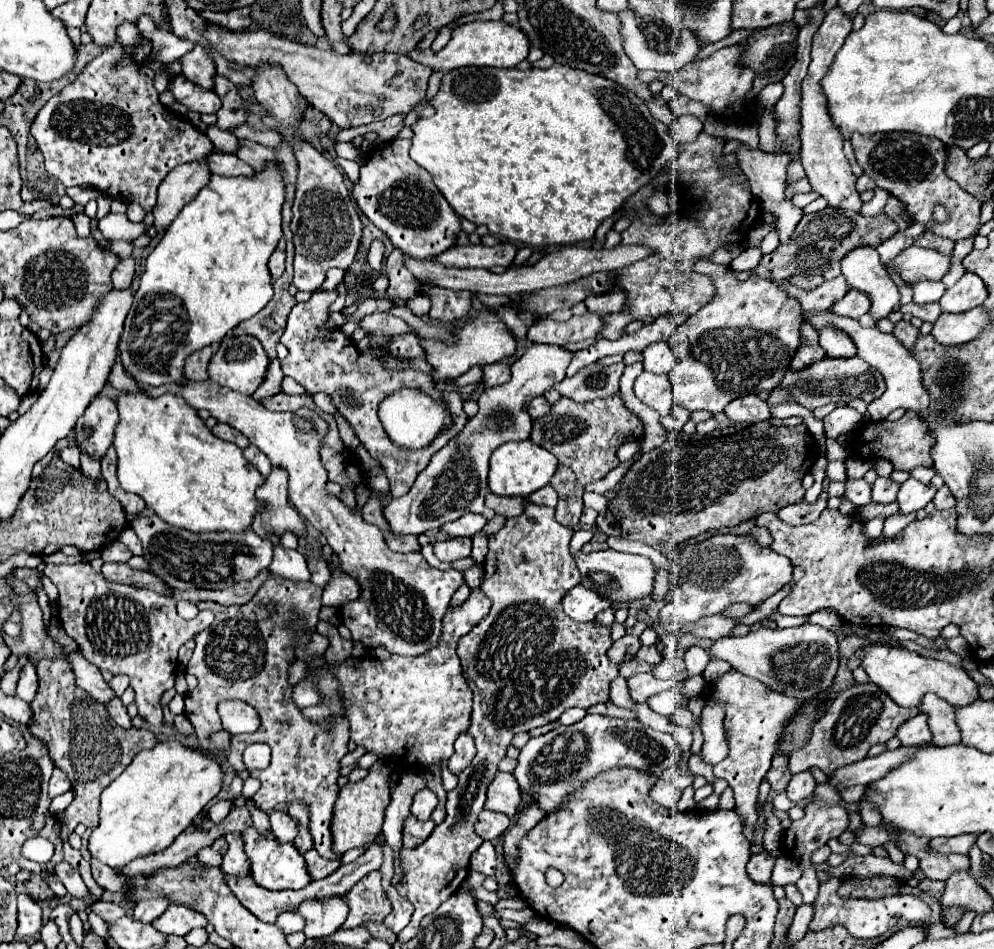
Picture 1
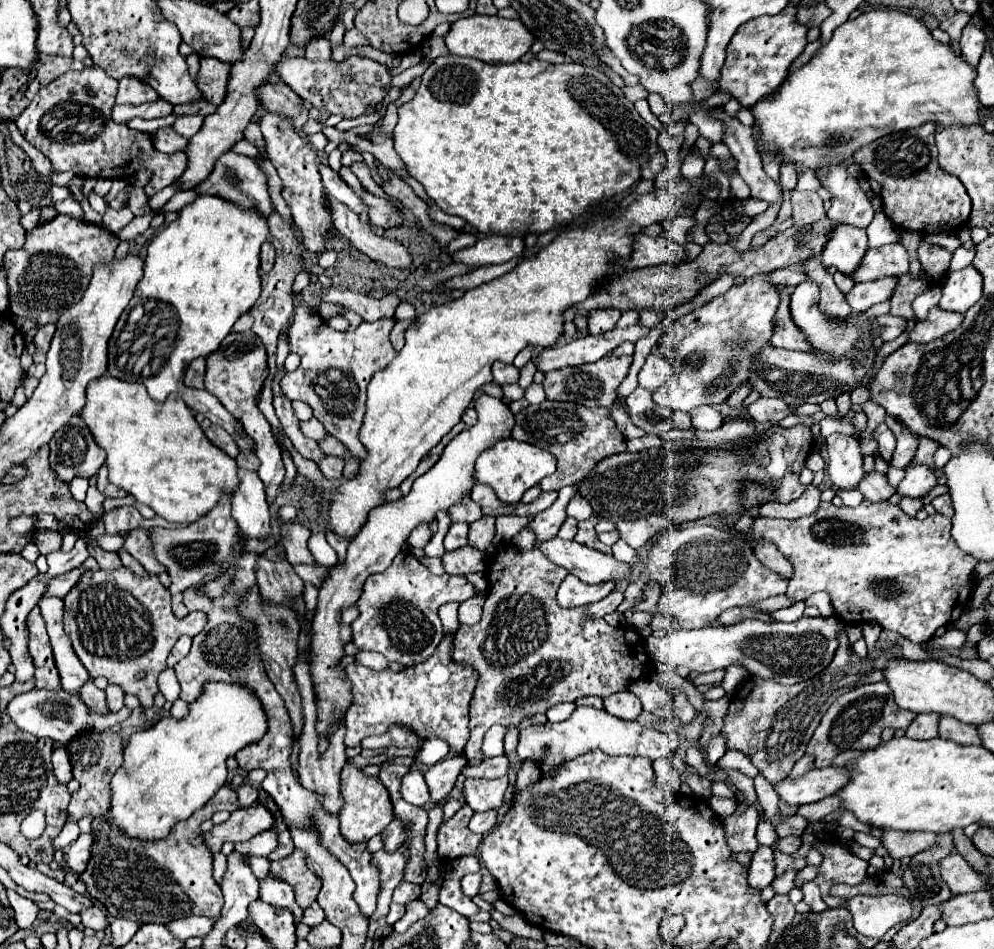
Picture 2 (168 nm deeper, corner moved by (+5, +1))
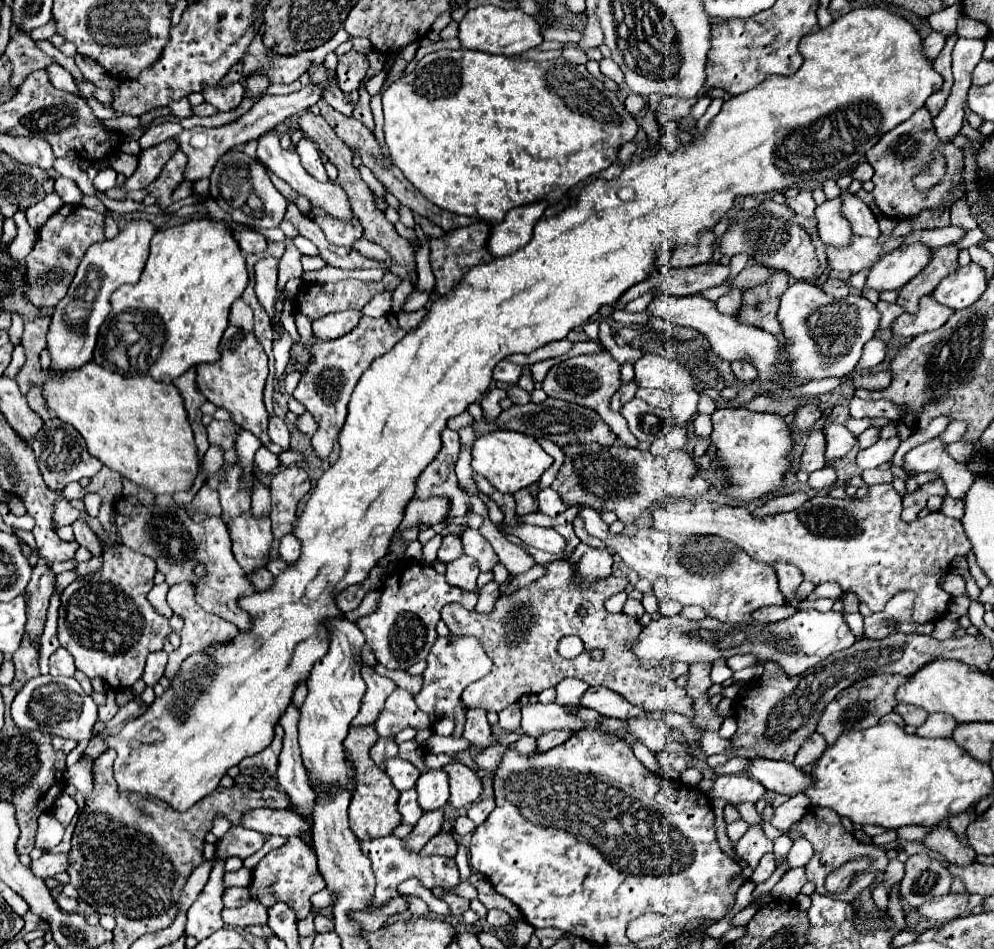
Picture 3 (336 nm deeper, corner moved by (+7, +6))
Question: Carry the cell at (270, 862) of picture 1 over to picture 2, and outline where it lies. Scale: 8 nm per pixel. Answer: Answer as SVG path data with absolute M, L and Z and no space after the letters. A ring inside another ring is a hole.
M267 875L259 885L259 897L275 909L287 909L289 913L293 913L293 923L295 927L299 925L303 917L303 909L295 903L295 895L291 887L287 887L287 883L275 881L271 879L271 875Z

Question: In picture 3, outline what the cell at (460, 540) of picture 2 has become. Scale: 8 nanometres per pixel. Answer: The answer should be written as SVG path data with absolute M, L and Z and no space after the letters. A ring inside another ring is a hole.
M449 534L449 536L445 536L443 538L443 544L439 549L439 560L441 562L451 562L453 558L459 558L463 554L463 542L461 542L461 538L459 536L455 536L455 534Z

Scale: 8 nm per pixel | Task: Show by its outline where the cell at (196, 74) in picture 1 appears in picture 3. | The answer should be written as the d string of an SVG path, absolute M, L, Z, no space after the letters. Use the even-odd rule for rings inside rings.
M235 82L227 88L221 88L221 86L205 86L203 90L203 96L205 96L205 102L213 104L217 110L223 110L223 112L229 112L229 110L235 110L243 96L245 96L245 88L241 82Z

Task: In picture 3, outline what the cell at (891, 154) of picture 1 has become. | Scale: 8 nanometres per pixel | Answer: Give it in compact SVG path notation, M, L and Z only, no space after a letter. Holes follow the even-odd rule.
M925 108L917 110L907 122L895 126L887 134L883 134L881 140L865 154L865 160L875 170L873 196L875 196L877 206L881 208L881 212L885 216L897 218L897 220L909 220L909 218L921 214L923 210L935 210L941 204L953 200L953 190L955 190L953 178L955 178L955 174L963 172L963 150L953 144L943 146L941 142L937 142L937 134L933 130L933 118ZM935 150L939 150L945 158L945 176L931 190L919 192L913 184L913 178L919 172L927 170L927 166L935 158Z

